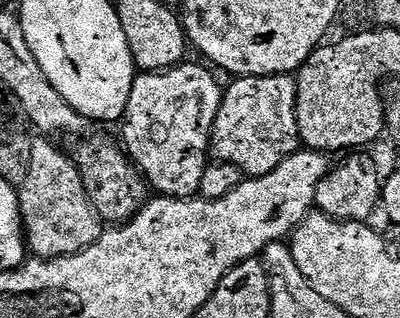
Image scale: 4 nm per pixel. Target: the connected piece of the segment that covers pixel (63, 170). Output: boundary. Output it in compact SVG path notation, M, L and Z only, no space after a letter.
M33 141L30 148L30 168L26 172L26 180L22 180L18 188L20 218L24 222L26 246L31 253L33 250L36 258L61 258L77 254L94 245L102 233L102 219L88 199L88 193L82 184L82 176L78 172L75 161L69 155L67 158L52 142L55 141Z

